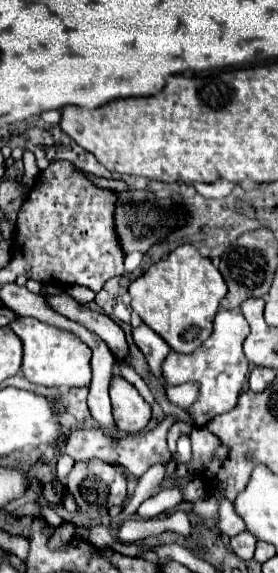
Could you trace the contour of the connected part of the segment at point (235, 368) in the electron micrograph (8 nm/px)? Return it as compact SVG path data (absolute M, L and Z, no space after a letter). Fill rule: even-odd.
M220 310L214 318L214 332L212 336L192 354L178 354L170 352L162 364L162 372L168 384L184 384L184 382L198 382L200 384L200 398L194 402L190 416L194 418L196 426L206 426L214 416L232 410L238 402L238 394L242 384L248 376L248 360L242 352L242 342L250 326L240 310Z

